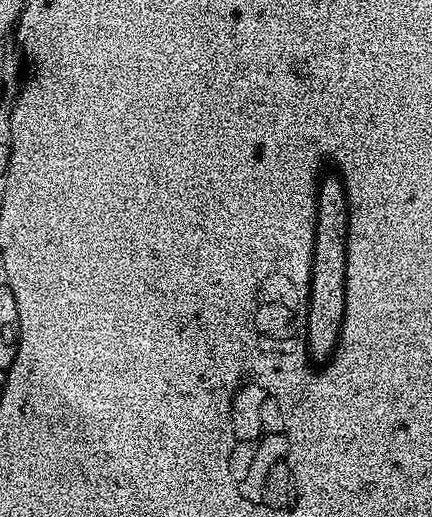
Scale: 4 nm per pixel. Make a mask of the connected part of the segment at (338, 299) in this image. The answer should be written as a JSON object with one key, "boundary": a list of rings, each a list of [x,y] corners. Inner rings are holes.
{"boundary":[[[322,177],[317,184],[317,215],[315,216],[315,244],[311,260],[311,280],[309,281],[309,323],[305,343],[309,349],[309,361],[324,364],[337,351],[341,339],[341,329],[345,319],[345,301],[347,300],[347,244],[349,243],[349,196],[345,193],[345,184],[340,177]]]}

